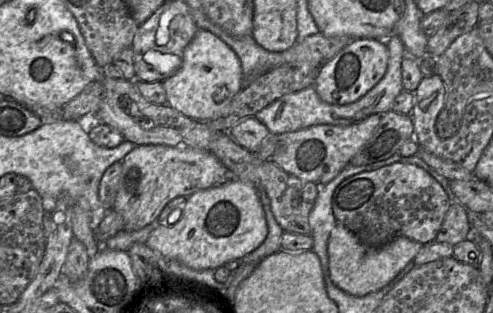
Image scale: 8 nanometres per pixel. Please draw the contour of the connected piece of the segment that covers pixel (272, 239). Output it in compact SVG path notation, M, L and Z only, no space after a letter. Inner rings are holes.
M258 191L260 201L264 210L268 233L263 243L251 253L242 258L243 263L259 264L266 257L281 250L281 237L284 233L281 226L276 222L270 206L270 200L265 192Z

